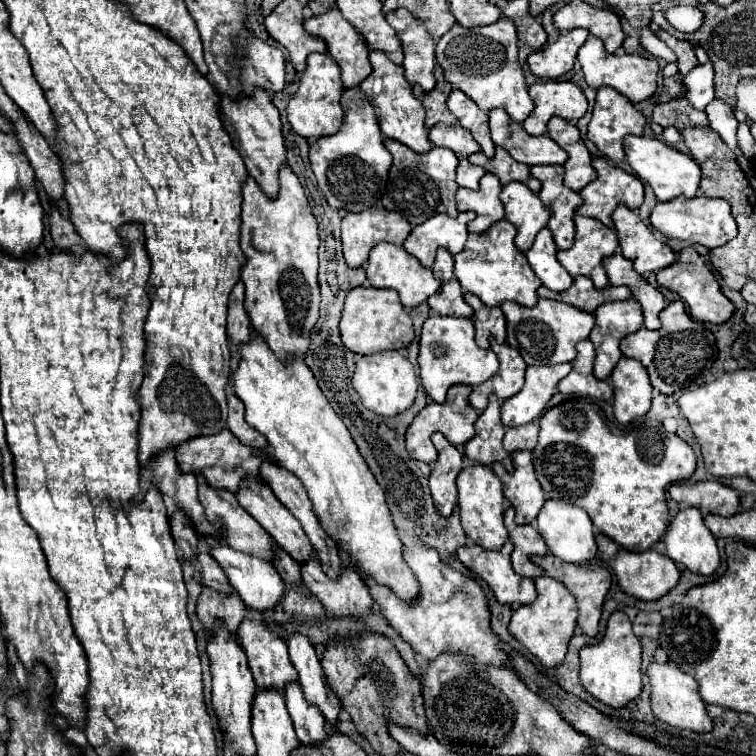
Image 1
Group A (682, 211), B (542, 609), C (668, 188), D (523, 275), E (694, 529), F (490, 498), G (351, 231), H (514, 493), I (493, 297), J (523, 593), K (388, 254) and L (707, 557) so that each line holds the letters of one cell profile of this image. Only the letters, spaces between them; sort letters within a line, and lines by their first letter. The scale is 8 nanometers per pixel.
A
B
C
D I
E L
F
G
H
J
K

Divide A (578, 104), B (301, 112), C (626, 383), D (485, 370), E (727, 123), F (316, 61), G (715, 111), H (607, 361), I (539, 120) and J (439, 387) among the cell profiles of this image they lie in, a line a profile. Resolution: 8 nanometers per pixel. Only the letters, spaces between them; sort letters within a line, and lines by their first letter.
A I
B F
C
D J
E G
H

